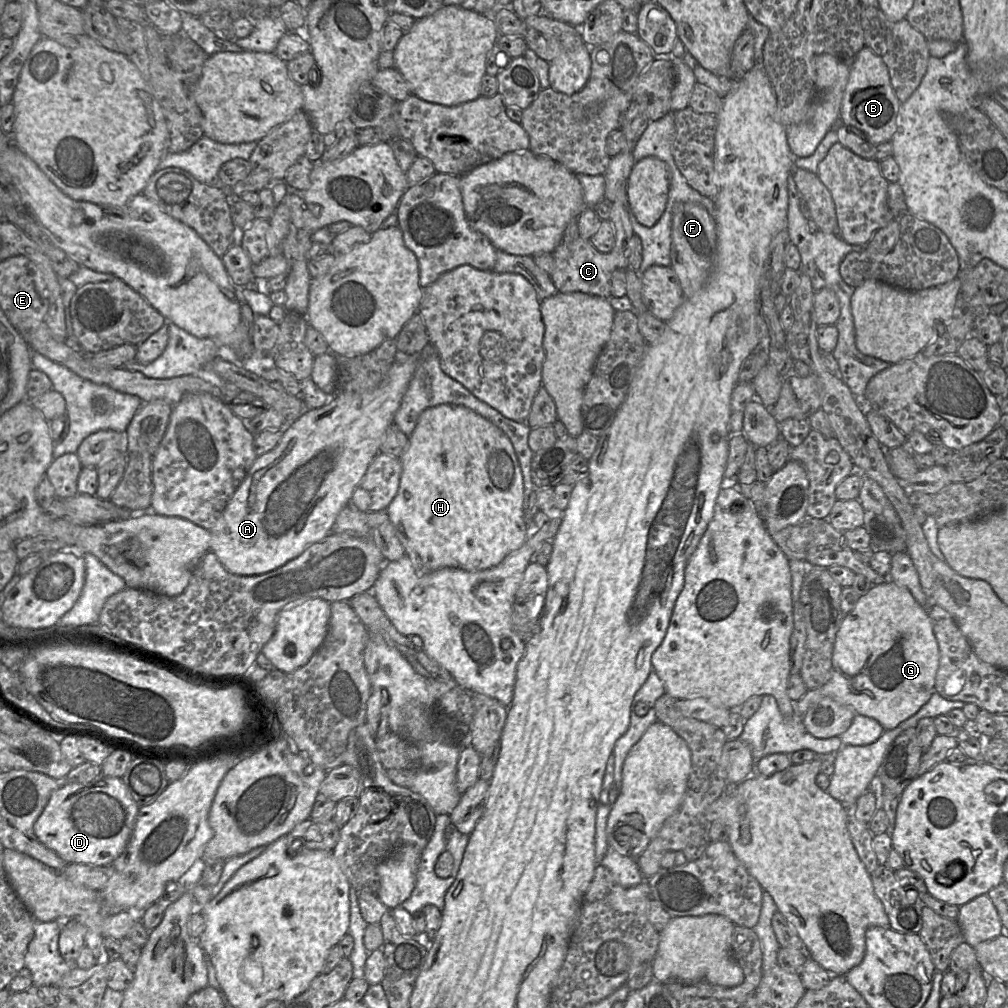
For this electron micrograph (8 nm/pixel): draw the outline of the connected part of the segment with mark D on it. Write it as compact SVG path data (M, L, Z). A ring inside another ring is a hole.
M99 775L87 783L70 783L52 793L44 810L34 823L34 833L41 843L53 850L66 864L111 864L125 850L140 810L122 778Z

